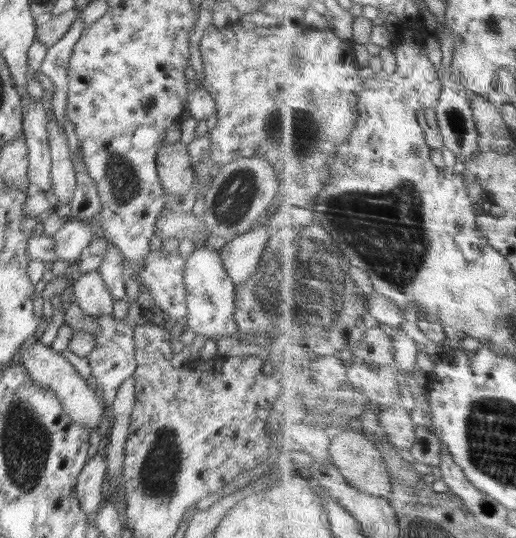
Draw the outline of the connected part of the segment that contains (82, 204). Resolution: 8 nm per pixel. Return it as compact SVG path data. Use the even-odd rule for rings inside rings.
M79 153L73 160L73 167L76 177L76 190L69 202L71 210L71 219L90 221L94 216L99 214L102 203L97 191L94 180L90 178L84 163L82 155Z

